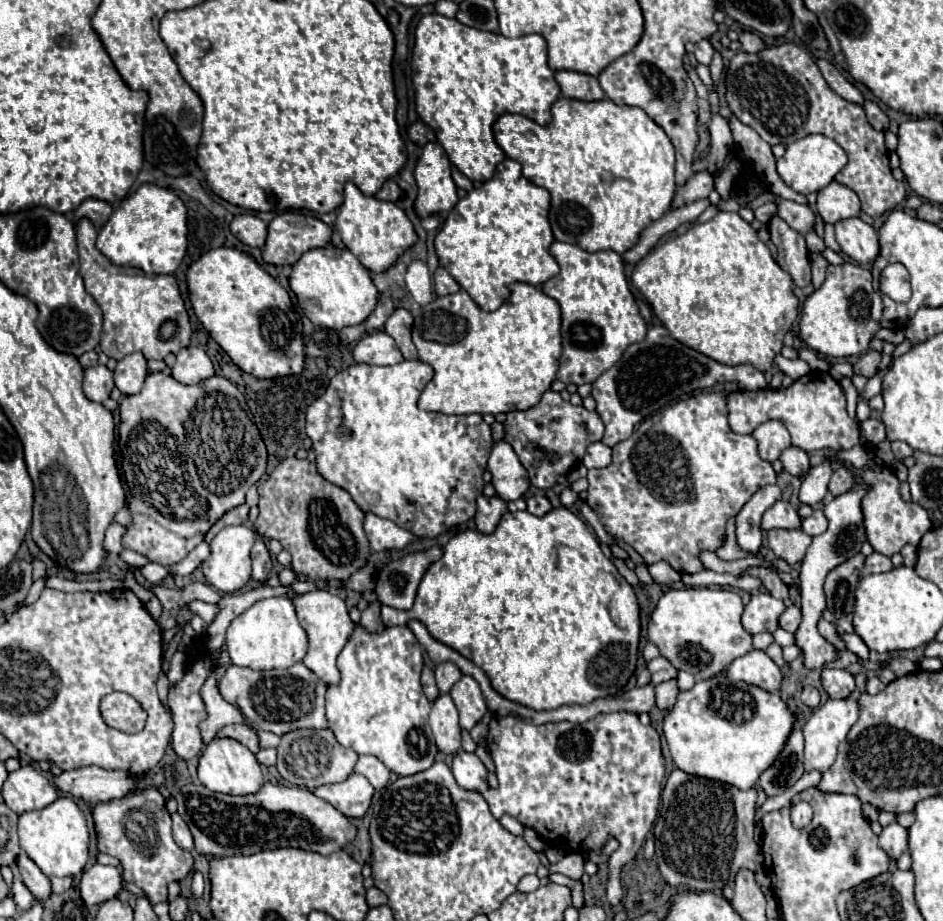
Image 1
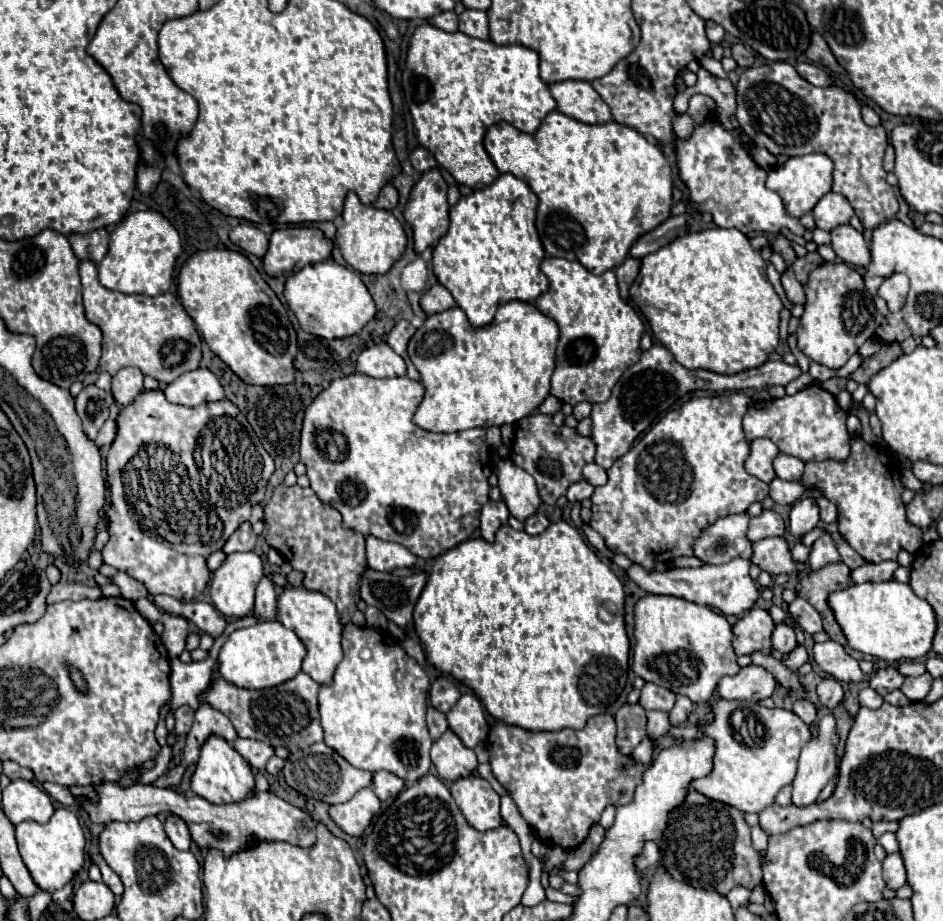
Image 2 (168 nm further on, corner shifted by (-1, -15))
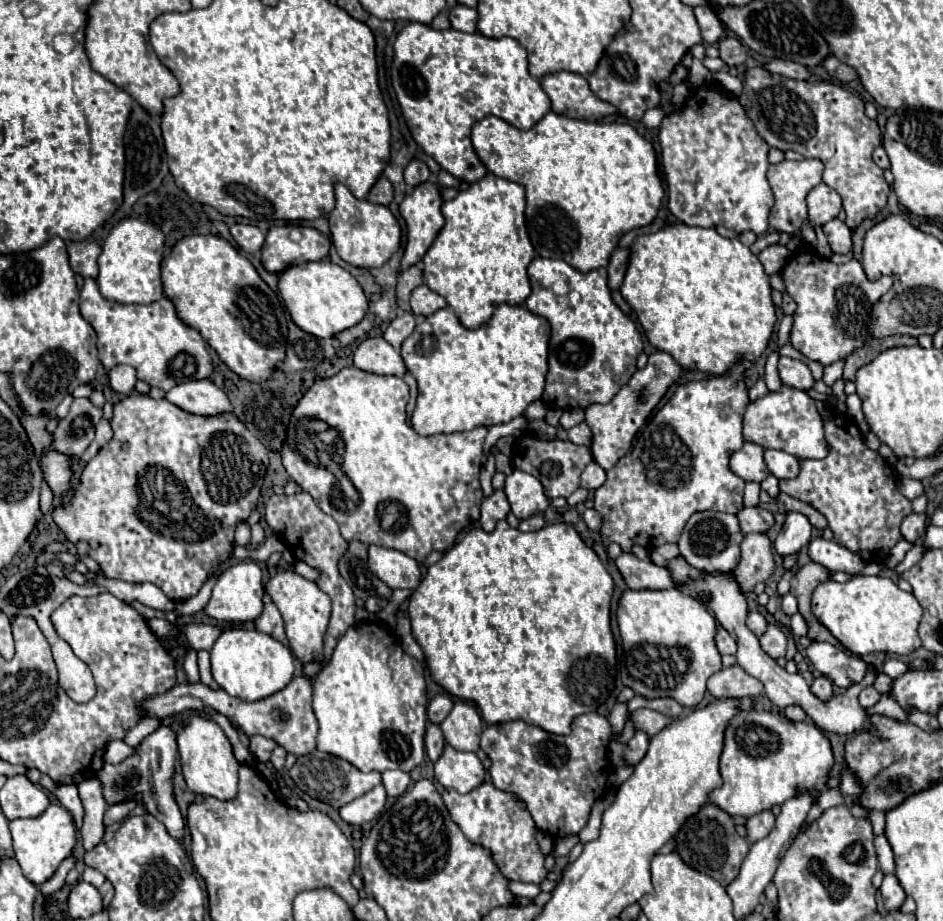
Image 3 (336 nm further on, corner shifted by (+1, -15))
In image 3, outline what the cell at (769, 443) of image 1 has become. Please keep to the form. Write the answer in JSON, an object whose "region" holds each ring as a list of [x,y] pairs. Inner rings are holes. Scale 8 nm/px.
{"region":[[[745,442],[741,450],[731,454],[729,468],[745,482],[763,482],[769,476],[767,464],[763,460],[763,448],[753,442]]]}

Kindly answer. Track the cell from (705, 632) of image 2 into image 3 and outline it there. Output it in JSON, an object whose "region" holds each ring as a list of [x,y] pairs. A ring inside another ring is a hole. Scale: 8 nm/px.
{"region":[[[627,588],[619,598],[617,624],[623,642],[621,682],[643,698],[673,698],[685,708],[695,708],[707,690],[707,678],[721,670],[721,654],[713,642],[717,624],[707,606],[677,588]]]}

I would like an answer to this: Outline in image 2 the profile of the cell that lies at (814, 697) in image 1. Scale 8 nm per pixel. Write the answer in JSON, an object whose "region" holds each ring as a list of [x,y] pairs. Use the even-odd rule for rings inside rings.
{"region":[[[795,700],[793,712],[795,712],[805,724],[813,724],[815,718],[817,718],[817,708],[815,708],[815,704],[809,702],[809,700]]]}

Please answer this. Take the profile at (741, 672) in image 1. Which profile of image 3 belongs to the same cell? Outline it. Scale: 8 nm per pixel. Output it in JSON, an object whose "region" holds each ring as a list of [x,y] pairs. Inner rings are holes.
{"region":[[[733,664],[713,674],[707,680],[707,690],[715,698],[757,698],[763,692],[763,684],[749,676],[741,666]]]}

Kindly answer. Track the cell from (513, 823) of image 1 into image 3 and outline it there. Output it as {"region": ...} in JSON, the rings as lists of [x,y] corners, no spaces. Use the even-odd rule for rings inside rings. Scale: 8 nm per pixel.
{"region":[[[483,782],[479,788],[475,788],[469,794],[445,790],[443,802],[449,808],[449,814],[453,816],[453,822],[465,834],[465,838],[489,850],[493,862],[507,880],[539,884],[541,880],[547,878],[547,870],[543,866],[545,854],[539,850],[535,838],[539,830],[527,810],[527,804],[517,794],[499,790],[491,782]]]}

